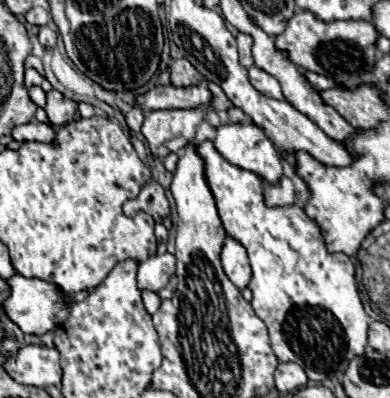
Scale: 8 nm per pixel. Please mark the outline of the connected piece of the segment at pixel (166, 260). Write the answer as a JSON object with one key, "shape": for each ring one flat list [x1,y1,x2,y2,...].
{"shape":[[168,252,146,258,138,266,138,276,136,276,138,288,158,292,160,288,164,288,168,284,174,270,176,270,176,258]]}

